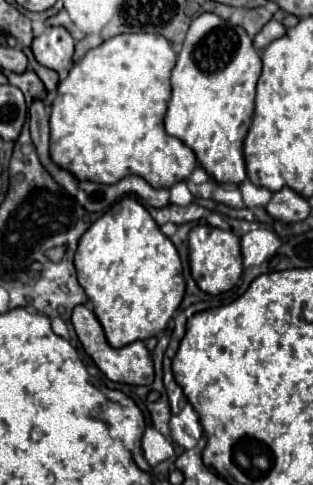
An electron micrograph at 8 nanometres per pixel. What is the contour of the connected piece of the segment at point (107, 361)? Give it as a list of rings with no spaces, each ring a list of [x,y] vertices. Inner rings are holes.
[[[78,305],[72,311],[72,325],[76,329],[76,335],[84,347],[84,351],[94,359],[94,363],[98,365],[98,369],[110,379],[110,381],[118,381],[118,383],[128,383],[128,385],[150,385],[154,381],[154,365],[150,359],[148,349],[144,347],[142,341],[134,341],[122,349],[112,349],[106,341],[106,335],[102,331],[100,321],[96,319],[96,315],[86,307],[86,305]]]

